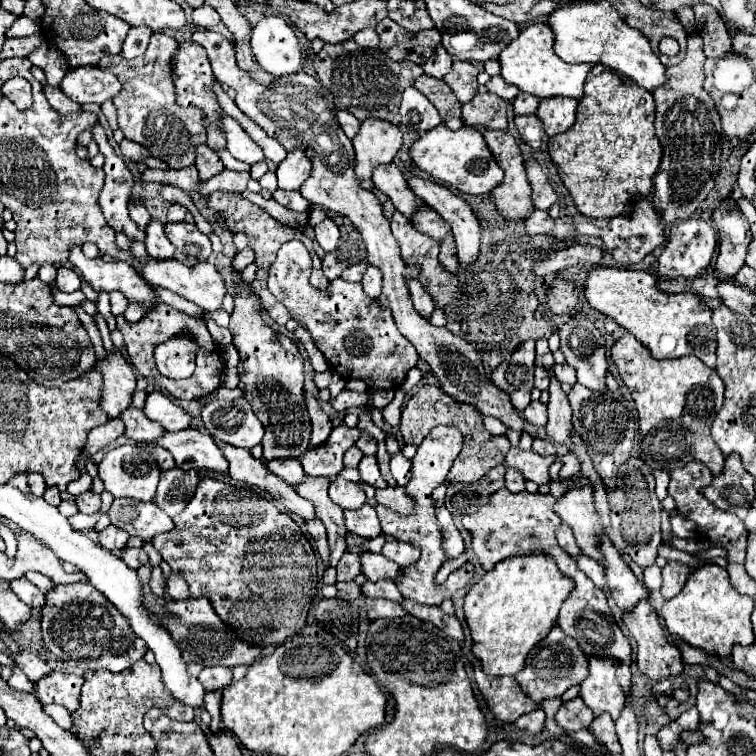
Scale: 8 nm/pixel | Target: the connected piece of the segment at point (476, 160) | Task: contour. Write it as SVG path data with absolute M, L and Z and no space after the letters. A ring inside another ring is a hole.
M439 124L437 128L421 136L411 146L409 154L411 154L411 160L421 170L431 174L433 180L443 182L465 194L487 194L489 190L499 186L503 180L503 170L499 168L497 160L493 160L493 154L489 152L481 132L471 126L463 126L453 132L445 124Z

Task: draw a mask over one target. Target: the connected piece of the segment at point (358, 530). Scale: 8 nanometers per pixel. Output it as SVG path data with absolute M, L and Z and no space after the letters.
M365 504L357 510L345 510L345 524L351 534L361 538L377 538L381 534L379 518L371 504Z

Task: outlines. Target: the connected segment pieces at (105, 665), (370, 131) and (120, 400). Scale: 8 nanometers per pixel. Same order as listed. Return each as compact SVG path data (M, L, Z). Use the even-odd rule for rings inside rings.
M83 582L55 586L55 590L47 594L47 602L41 610L41 626L47 648L59 660L79 666L85 672L123 672L147 652L147 644L137 638L129 620L125 620L125 616L117 612L117 608L113 608L113 604L97 588Z
M379 118L363 120L357 136L353 138L357 178L369 180L377 164L393 162L401 144L403 138L399 126Z
M119 352L107 354L107 360L97 360L95 370L101 370L103 382L105 382L101 408L111 418L117 418L123 410L131 406L131 398L137 386L135 370Z

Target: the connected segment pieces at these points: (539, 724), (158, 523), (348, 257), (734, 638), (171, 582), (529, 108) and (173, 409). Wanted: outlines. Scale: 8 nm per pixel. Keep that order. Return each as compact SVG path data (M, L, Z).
M537 708L537 710L525 714L523 718L519 718L515 722L515 726L521 728L521 730L527 730L527 732L533 732L535 734L535 732L543 730L543 726L545 726L545 712L541 708Z
M115 498L109 518L113 526L125 530L129 536L139 536L143 542L175 528L173 520L155 502L137 502L133 498Z
M353 230L343 234L337 248L323 258L323 272L327 280L333 282L335 278L341 276L341 272L347 266L359 264L359 262L365 262L365 244L361 244L359 232Z
M707 564L695 570L679 596L667 600L661 608L661 616L671 636L677 640L699 648L715 658L729 658L735 644L751 646L755 644L755 634L751 630L753 598L741 596L729 582L727 570L717 564Z
M171 572L167 578L167 592L169 592L169 598L173 598L173 600L187 600L189 598L189 588L187 588L185 578L177 576L175 572Z
M519 92L519 96L513 100L515 114L535 114L539 108L539 98L533 94Z
M151 392L147 396L143 412L145 416L149 416L149 420L159 422L167 432L179 432L191 428L191 416L173 400L169 400L163 392Z

